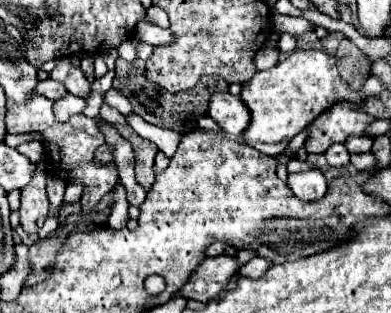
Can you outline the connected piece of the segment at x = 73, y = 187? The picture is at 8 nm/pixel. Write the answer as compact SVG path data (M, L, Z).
M71 182L67 184L63 205L79 201L83 193L83 184L81 182Z

